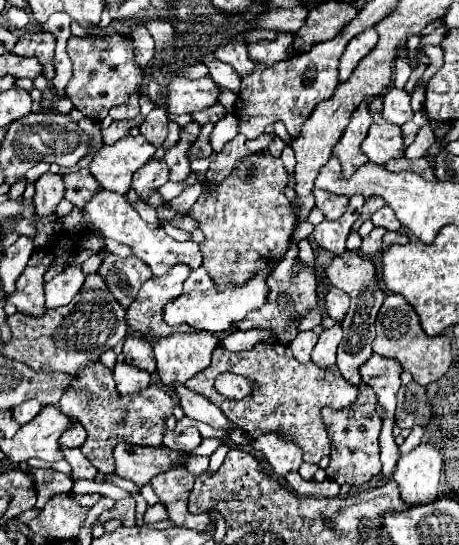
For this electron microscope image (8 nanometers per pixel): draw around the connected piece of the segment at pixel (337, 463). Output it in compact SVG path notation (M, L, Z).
M360 385L360 401L356 401L356 409L322 409L322 417L328 429L328 437L332 441L332 453L330 453L330 465L326 467L326 473L336 483L348 483L348 485L364 485L374 475L380 473L380 447L378 447L378 435L382 429L382 419L374 411L376 395L368 385Z

